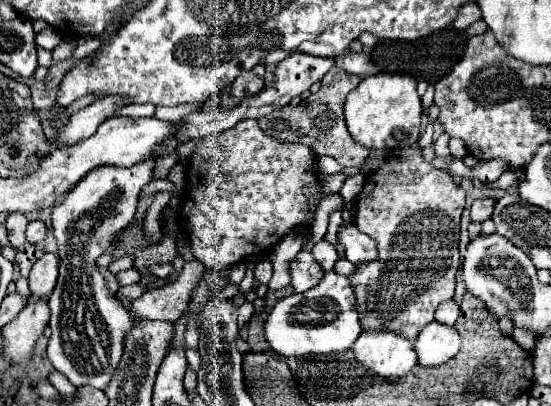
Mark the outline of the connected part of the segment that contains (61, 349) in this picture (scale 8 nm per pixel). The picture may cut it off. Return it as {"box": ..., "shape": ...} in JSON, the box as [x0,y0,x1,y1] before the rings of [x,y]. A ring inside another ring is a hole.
{"box":[47,159,155,387],"shape":[[[147,159],[133,167],[95,167],[71,189],[67,199],[53,209],[53,233],[61,263],[57,285],[49,295],[49,325],[53,333],[49,337],[47,357],[75,387],[79,379],[93,379],[93,373],[107,373],[107,369],[119,365],[123,335],[127,335],[133,317],[117,297],[109,295],[95,259],[109,251],[115,233],[135,219],[141,191],[153,181],[153,169],[155,159]]]}

